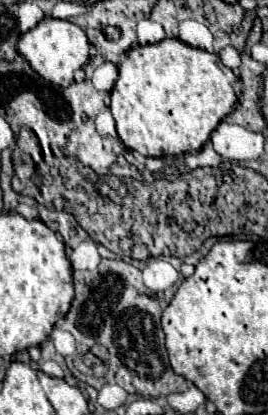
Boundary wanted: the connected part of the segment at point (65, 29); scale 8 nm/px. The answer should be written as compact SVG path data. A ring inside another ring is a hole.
M43 18L33 30L21 36L19 40L19 54L33 66L33 70L43 76L47 82L53 82L61 88L67 88L73 82L73 74L77 68L81 68L89 60L89 40L85 32L69 22L69 20L57 20L57 18Z

